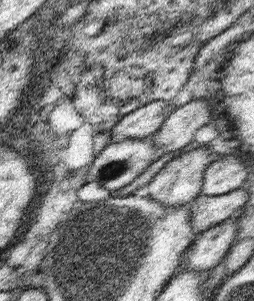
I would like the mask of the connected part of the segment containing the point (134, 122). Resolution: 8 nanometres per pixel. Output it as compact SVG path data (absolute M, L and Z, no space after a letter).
M156 100L129 112L113 126L112 141L154 136L167 119L166 107L168 105L170 103L166 100Z

